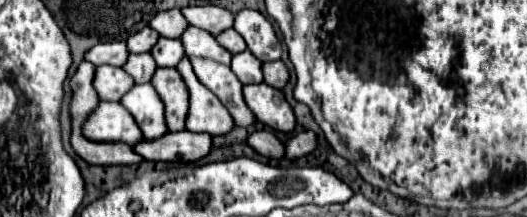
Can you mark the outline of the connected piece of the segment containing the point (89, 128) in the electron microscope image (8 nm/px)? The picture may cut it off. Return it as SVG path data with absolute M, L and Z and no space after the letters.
M99 101L95 113L83 123L83 135L93 141L123 141L135 145L143 139L135 119L121 103Z

